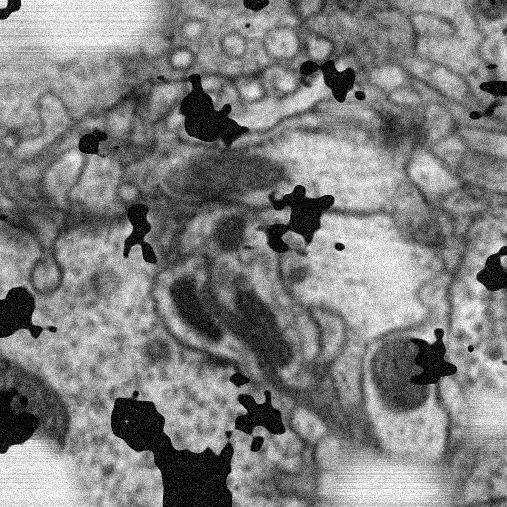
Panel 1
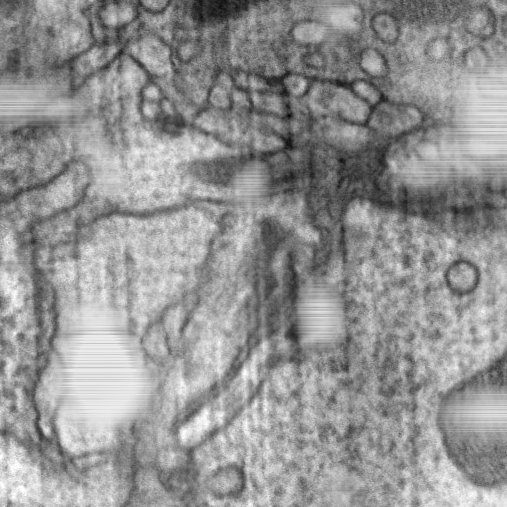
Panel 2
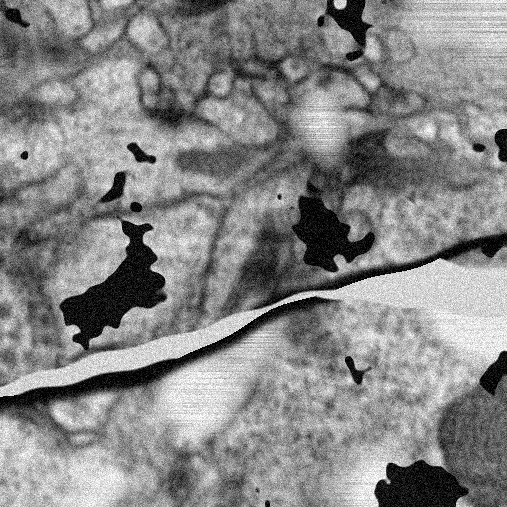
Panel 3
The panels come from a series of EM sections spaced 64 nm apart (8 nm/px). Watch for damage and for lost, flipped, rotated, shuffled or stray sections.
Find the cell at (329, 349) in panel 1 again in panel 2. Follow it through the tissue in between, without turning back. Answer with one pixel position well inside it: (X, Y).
(173, 317)

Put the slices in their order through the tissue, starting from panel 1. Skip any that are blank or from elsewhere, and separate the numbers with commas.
1, 2, 3

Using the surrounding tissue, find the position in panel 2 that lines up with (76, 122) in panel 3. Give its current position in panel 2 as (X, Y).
(76, 133)

